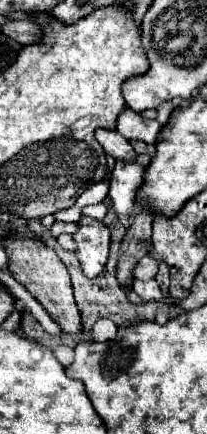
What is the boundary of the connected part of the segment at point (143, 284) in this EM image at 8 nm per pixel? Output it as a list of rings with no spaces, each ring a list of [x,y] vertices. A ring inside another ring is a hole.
[[[150,279],[150,281],[134,281],[132,283],[132,289],[144,301],[160,301],[162,299],[162,293],[160,293],[160,287],[158,287],[156,279]]]

